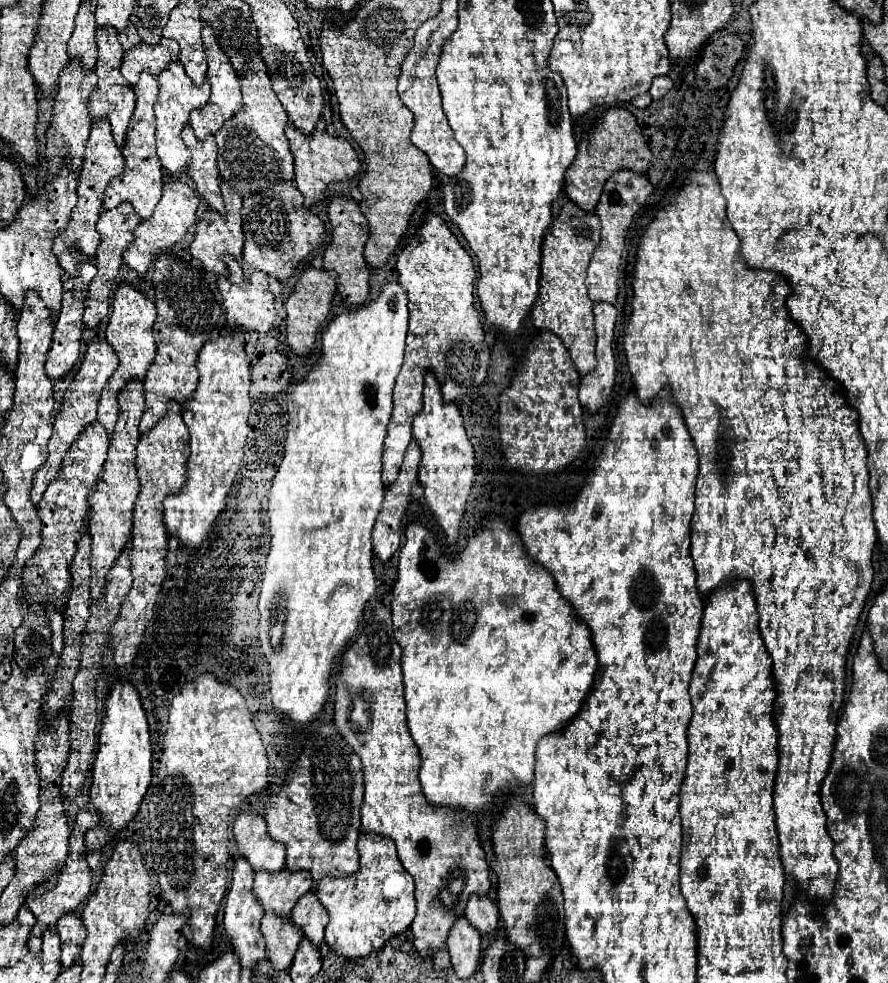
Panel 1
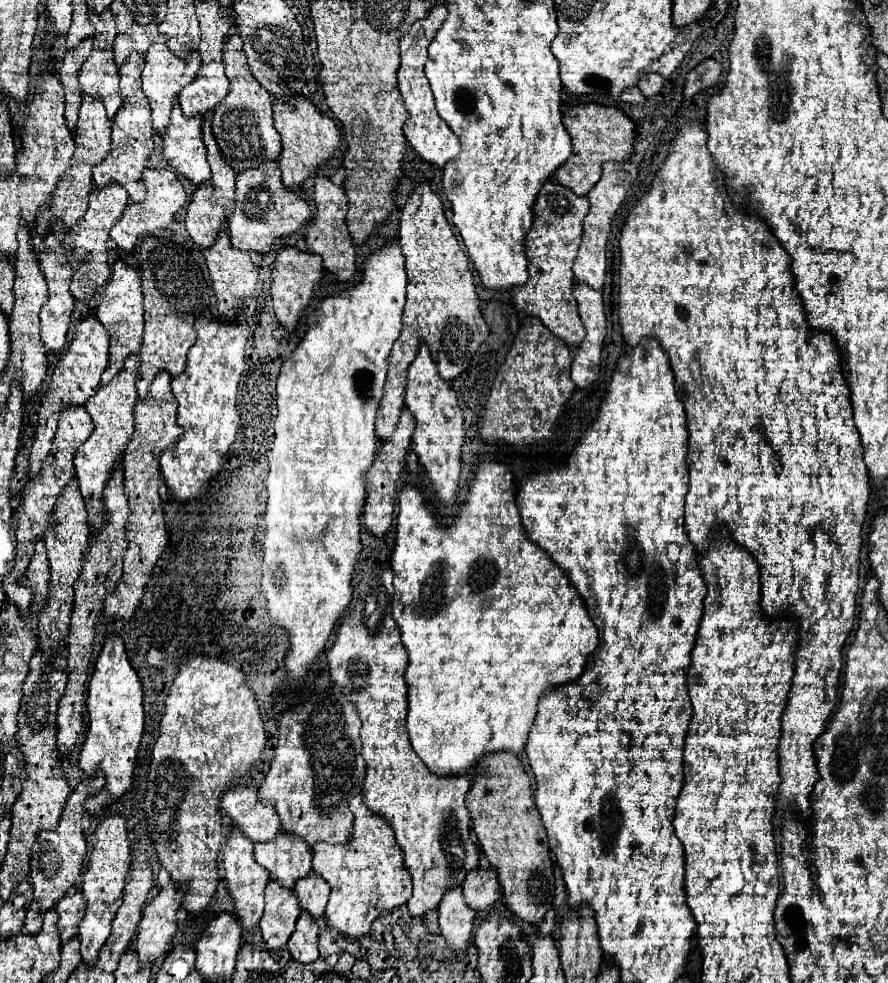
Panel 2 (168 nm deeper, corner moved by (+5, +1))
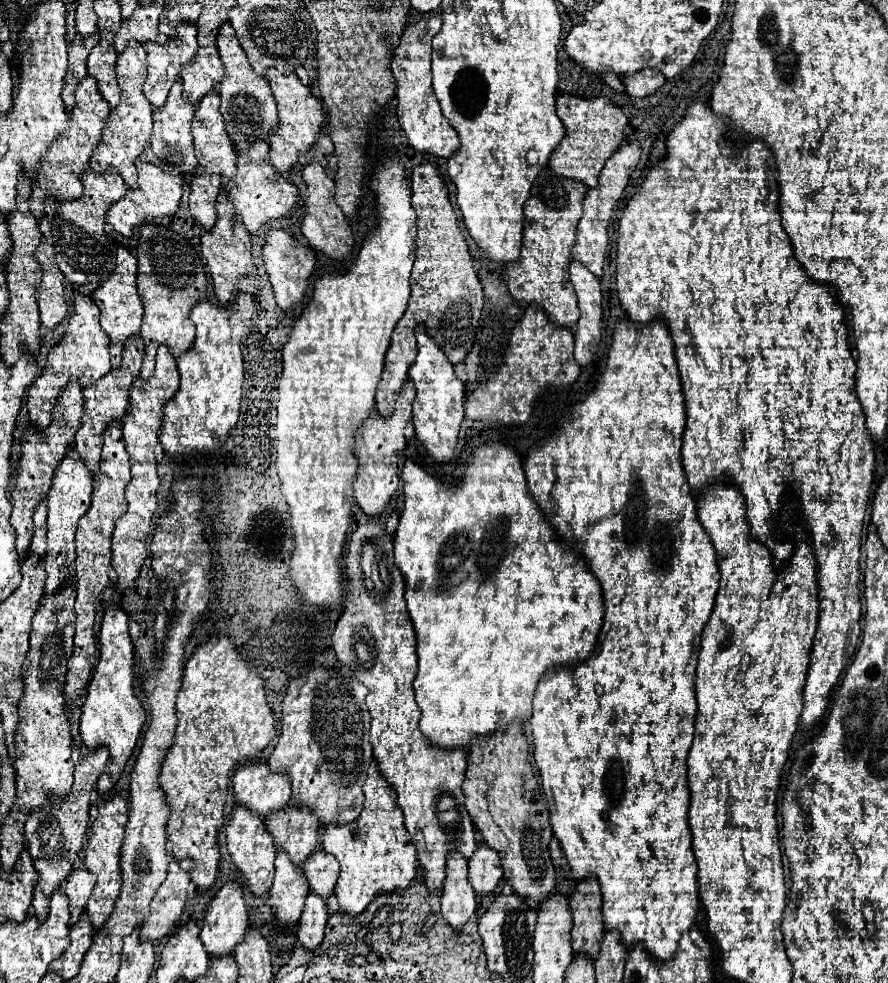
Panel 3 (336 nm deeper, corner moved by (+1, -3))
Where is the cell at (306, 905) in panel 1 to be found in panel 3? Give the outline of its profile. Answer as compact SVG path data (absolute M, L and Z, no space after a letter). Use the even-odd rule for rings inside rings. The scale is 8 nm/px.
M317 848L317 852L313 852L313 856L309 856L309 860L303 864L303 870L315 894L321 898L329 898L333 894L339 876L339 864L335 856L329 856L329 852L323 852L323 848Z

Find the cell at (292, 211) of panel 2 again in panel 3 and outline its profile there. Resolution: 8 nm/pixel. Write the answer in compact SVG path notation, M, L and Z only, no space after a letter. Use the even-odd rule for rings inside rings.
M255 140L245 152L237 152L237 174L233 180L227 180L227 194L231 196L235 210L239 212L245 228L255 234L269 220L285 216L297 200L297 188L283 174L279 174L269 162L269 142Z

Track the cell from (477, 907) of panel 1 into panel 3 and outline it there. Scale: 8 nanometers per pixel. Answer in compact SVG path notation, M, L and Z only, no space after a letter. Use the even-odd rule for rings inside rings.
M477 844L477 850L469 858L469 882L473 884L477 896L491 894L501 878L503 870L499 854L487 844Z

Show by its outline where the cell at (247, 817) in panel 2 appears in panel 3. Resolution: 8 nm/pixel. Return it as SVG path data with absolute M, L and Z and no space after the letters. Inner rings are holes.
M267 764L239 766L233 776L233 790L237 802L249 806L261 818L291 800L289 776L277 776Z

